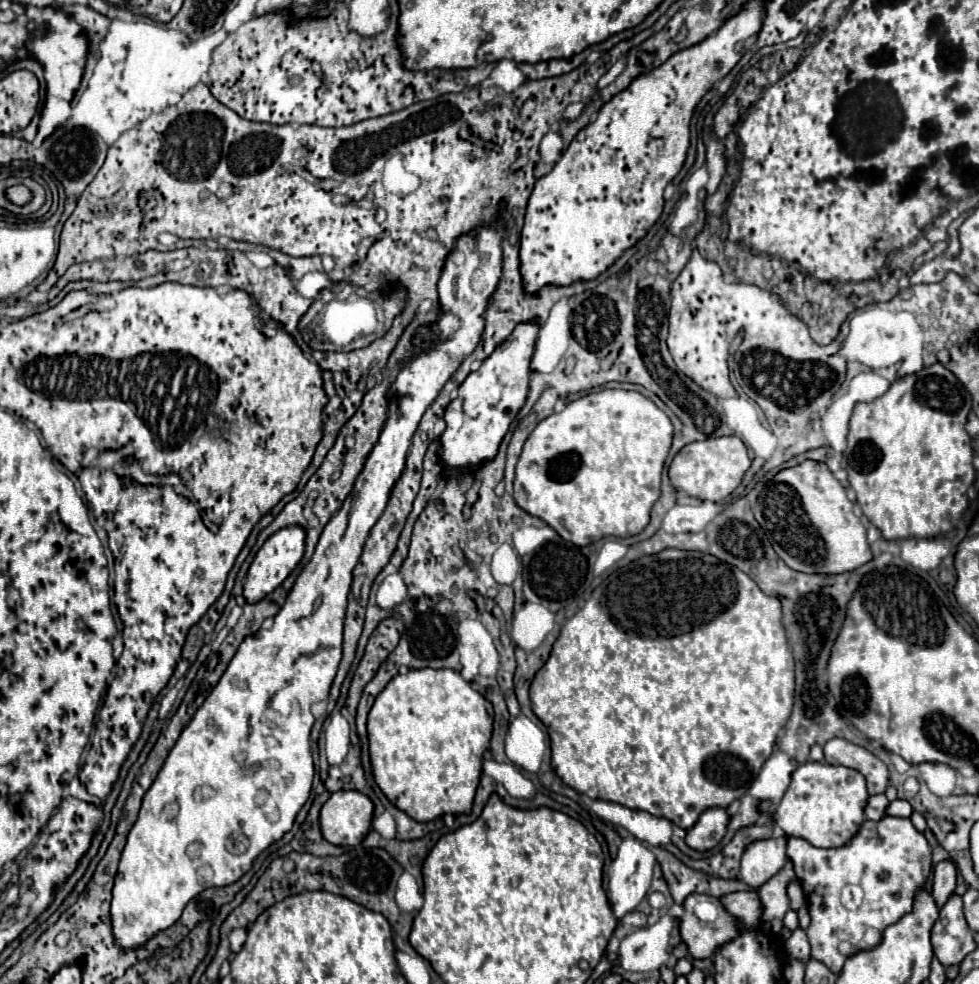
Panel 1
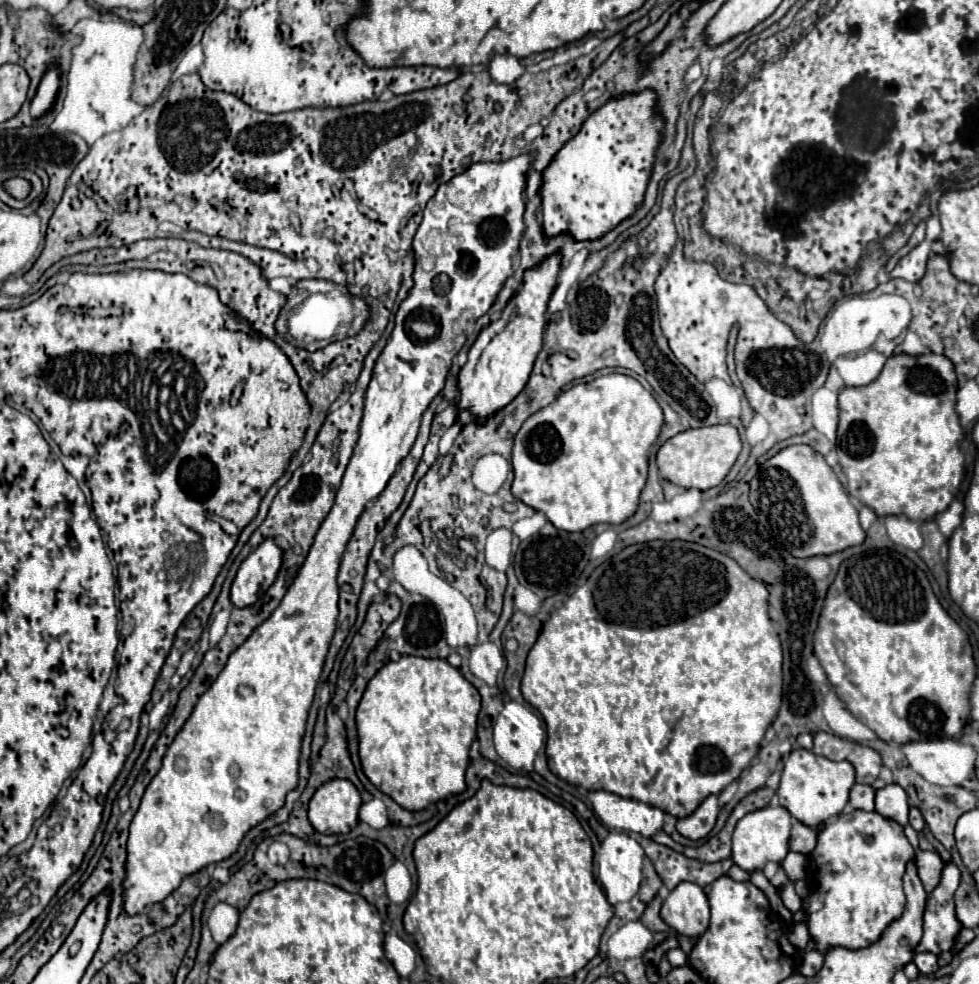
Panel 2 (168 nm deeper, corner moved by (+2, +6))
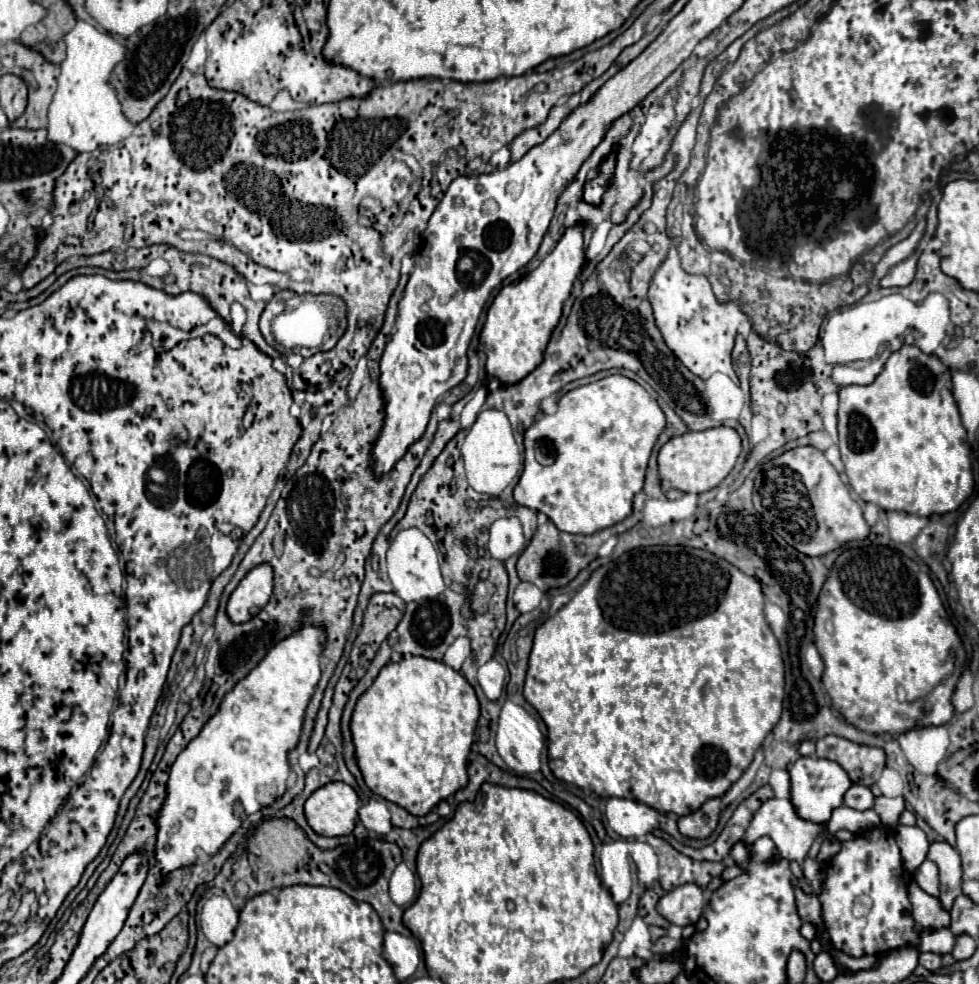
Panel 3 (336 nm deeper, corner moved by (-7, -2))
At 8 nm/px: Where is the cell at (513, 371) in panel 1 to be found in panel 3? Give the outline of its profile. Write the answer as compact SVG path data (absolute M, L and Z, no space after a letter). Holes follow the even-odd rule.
M582 224L568 228L536 270L528 272L520 282L504 286L494 298L478 344L478 352L486 356L488 380L498 380L502 386L514 386L544 362L550 334L562 316L564 300L568 300L572 284L584 264L582 232Z

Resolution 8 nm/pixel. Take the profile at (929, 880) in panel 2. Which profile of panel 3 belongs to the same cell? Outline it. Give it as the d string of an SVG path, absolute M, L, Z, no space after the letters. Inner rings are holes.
M930 860L922 862L922 866L914 872L914 878L916 878L918 886L920 886L926 894L930 894L930 896L938 898L940 874L938 874L938 868L936 868L936 864L934 864L934 862L930 862Z

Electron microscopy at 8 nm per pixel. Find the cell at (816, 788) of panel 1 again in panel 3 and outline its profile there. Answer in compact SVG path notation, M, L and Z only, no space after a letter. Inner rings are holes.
M816 756L798 758L792 764L792 768L788 768L788 772L792 780L790 800L794 804L794 810L802 820L808 820L814 824L828 822L832 812L844 804L844 794L852 786L852 780L844 772L844 768L840 768L840 764L832 764L830 760L820 760Z

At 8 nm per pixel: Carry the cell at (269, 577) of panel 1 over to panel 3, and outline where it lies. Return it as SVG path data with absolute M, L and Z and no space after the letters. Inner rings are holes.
M260 564L252 568L244 580L236 586L228 600L228 616L232 622L248 622L254 618L270 600L274 590L274 572L272 566Z

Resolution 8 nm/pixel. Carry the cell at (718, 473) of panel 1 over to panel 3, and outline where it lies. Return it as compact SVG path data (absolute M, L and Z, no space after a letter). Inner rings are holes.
M720 426L702 432L686 432L684 436L676 436L660 448L658 454L660 478L676 490L702 494L716 488L732 472L740 452L742 440L734 428Z

